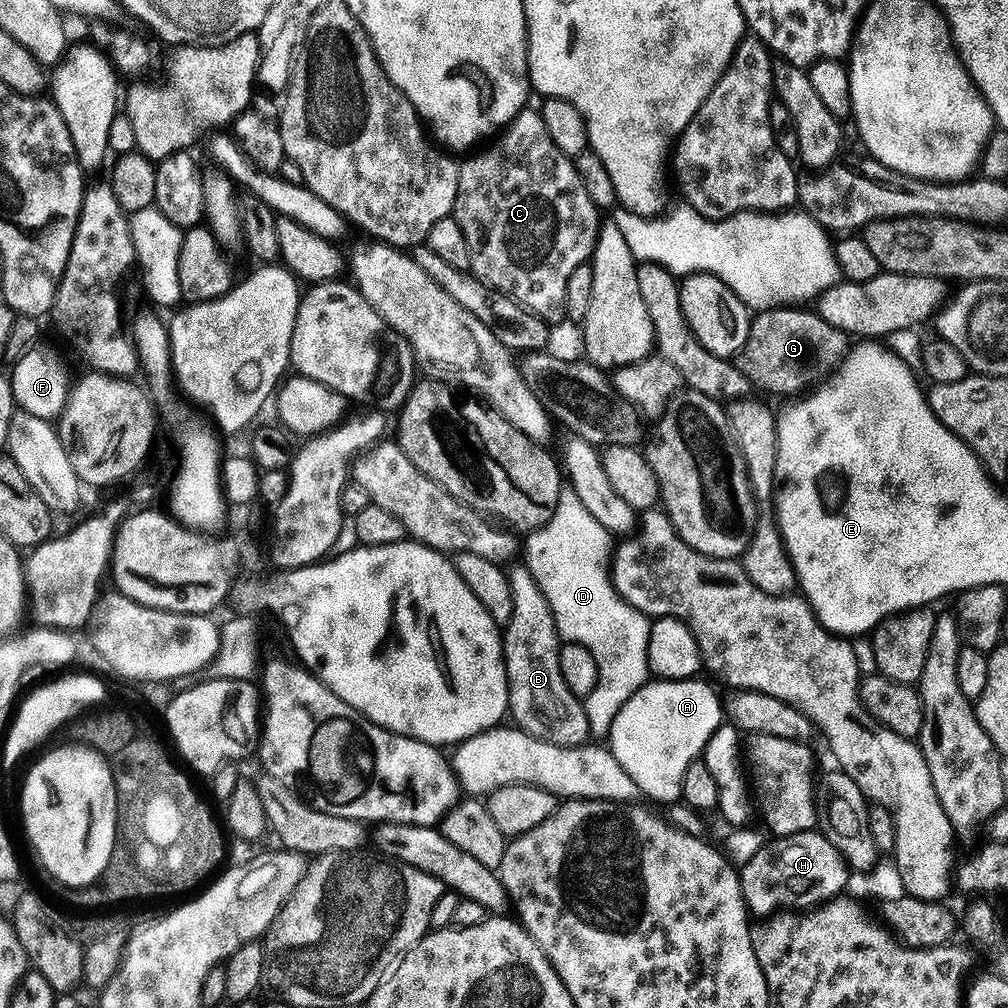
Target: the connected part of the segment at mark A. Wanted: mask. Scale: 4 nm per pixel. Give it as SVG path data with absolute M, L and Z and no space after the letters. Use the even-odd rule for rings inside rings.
M700 678L649 681L621 708L608 737L609 749L634 779L641 793L667 806L675 805L683 799L683 782L688 768L703 755L710 738L723 727L726 718L723 699L720 700L715 690L702 681Z

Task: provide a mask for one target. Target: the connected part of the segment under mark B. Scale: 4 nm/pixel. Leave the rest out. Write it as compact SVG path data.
M531 567L511 569L508 581L514 594L514 614L503 629L502 639L511 719L516 719L515 727L547 744L563 748L587 745L592 736L590 722L581 697L574 695L566 686L566 678L562 678L562 639L550 602L535 581Z

